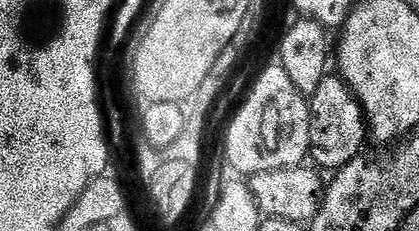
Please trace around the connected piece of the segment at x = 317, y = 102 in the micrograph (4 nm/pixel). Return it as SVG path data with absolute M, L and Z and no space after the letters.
M327 74L322 79L316 94L309 97L310 105L310 154L309 159L319 169L343 168L355 160L363 151L362 143L368 140L368 125L358 99L347 86L345 80L334 74Z

